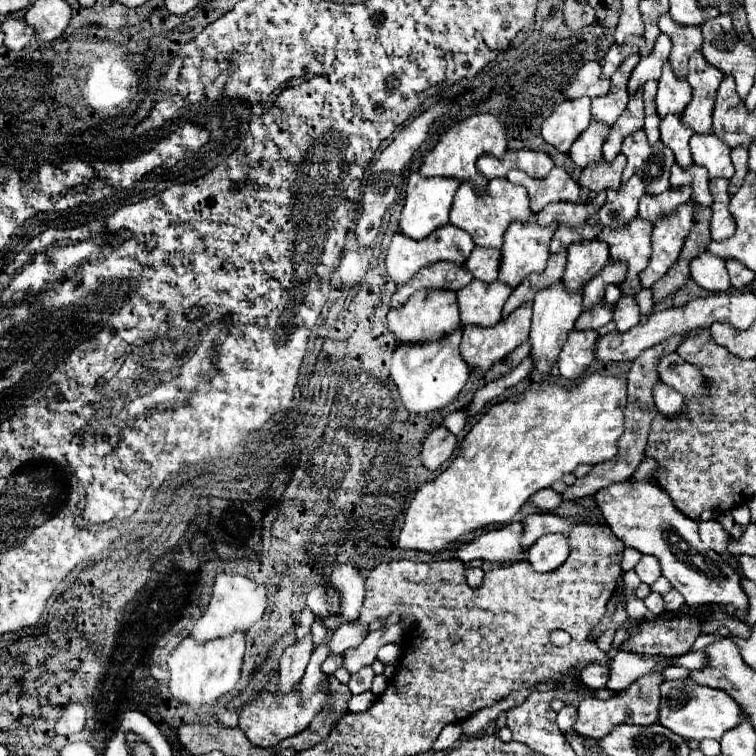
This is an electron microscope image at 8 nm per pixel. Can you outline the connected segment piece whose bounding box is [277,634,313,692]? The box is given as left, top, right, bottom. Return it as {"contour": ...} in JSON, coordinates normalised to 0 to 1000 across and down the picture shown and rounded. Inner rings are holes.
{"contour":[[[406,839],[403,844],[388,849],[369,870],[369,913],[372,915],[380,915],[385,913],[396,899],[398,899],[398,892],[403,889],[403,881],[409,878],[409,870],[414,865],[414,841]]]}

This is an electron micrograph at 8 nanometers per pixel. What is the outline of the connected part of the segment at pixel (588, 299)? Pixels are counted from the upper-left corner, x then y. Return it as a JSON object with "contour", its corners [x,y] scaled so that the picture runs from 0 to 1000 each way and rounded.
{"contour":[[[790,365],[787,370],[776,373],[776,381],[774,381],[774,392],[771,392],[771,410],[779,410],[784,402],[790,402],[795,394],[798,394],[798,386],[800,386],[800,378],[808,373],[808,368],[800,368],[798,365]]]}

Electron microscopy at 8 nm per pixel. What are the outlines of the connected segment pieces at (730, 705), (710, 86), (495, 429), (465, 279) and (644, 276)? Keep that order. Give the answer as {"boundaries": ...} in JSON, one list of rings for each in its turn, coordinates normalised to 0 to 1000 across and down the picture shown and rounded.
{"boundaries":[[[[909,897],[909,899],[880,899],[874,905],[874,929],[872,929],[869,955],[874,960],[885,963],[888,968],[903,974],[903,976],[951,979],[962,966],[975,960],[983,950],[988,950],[988,947],[983,944],[978,931],[964,918],[959,918],[956,913],[925,907],[914,897]]],[[[922,69],[911,79],[909,106],[917,114],[917,130],[909,138],[901,159],[925,177],[938,177],[940,172],[940,148],[946,138],[946,122],[959,98],[954,98],[946,87],[933,82],[930,71]]],[[[776,495],[771,497],[763,508],[758,511],[742,511],[737,505],[716,505],[716,508],[702,508],[694,519],[689,521],[681,521],[679,526],[663,532],[663,534],[655,534],[649,537],[639,550],[636,556],[620,569],[620,574],[612,579],[610,590],[607,590],[607,598],[604,598],[604,606],[599,606],[599,611],[581,627],[581,632],[575,632],[573,638],[565,638],[560,640],[549,659],[544,661],[541,672],[538,672],[538,680],[536,680],[536,690],[533,690],[533,698],[530,698],[530,706],[528,706],[528,725],[533,728],[554,728],[554,730],[567,730],[567,733],[575,733],[575,730],[583,730],[586,725],[591,725],[597,720],[597,714],[604,714],[607,709],[618,706],[618,704],[631,704],[636,698],[642,698],[644,693],[657,693],[657,690],[676,690],[681,685],[681,680],[687,677],[687,672],[700,661],[700,656],[705,656],[710,648],[716,646],[726,646],[734,635],[742,635],[745,627],[755,627],[766,614],[795,614],[800,608],[808,608],[813,606],[819,590],[819,579],[824,574],[824,561],[827,561],[827,553],[824,553],[824,542],[827,542],[827,532],[829,532],[829,503],[827,500],[816,500],[816,497],[800,497],[800,495]]],[[[575,347],[573,352],[562,352],[554,357],[536,378],[528,378],[517,394],[517,407],[530,405],[538,394],[560,381],[586,381],[586,384],[610,384],[626,370],[626,365],[615,357],[615,352],[602,352],[597,347]]],[[[914,267],[901,270],[896,280],[874,286],[869,296],[864,296],[858,352],[845,362],[851,381],[861,381],[893,349],[914,299],[917,299]]]]}

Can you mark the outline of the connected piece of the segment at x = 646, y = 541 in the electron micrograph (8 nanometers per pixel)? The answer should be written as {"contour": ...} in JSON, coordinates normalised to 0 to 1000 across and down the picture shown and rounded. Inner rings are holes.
{"contour":[[[816,638],[806,646],[795,646],[786,655],[787,663],[808,698],[808,704],[829,722],[848,733],[861,733],[872,741],[874,762],[903,786],[909,802],[919,799],[972,799],[980,820],[988,817],[991,794],[983,783],[978,765],[967,749],[962,749],[951,733],[933,728],[925,714],[922,690],[903,683],[888,664],[885,653],[866,638]]]}

